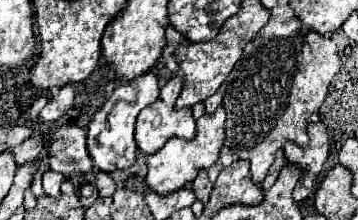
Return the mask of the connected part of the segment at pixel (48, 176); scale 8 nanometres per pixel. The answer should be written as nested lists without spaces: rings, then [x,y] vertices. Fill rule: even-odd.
[[[51,169],[45,171],[45,173],[43,173],[43,191],[45,191],[45,195],[49,195],[49,197],[59,197],[59,195],[61,195],[59,187],[61,187],[61,183],[63,183],[65,179],[67,179],[65,175],[53,173]]]

